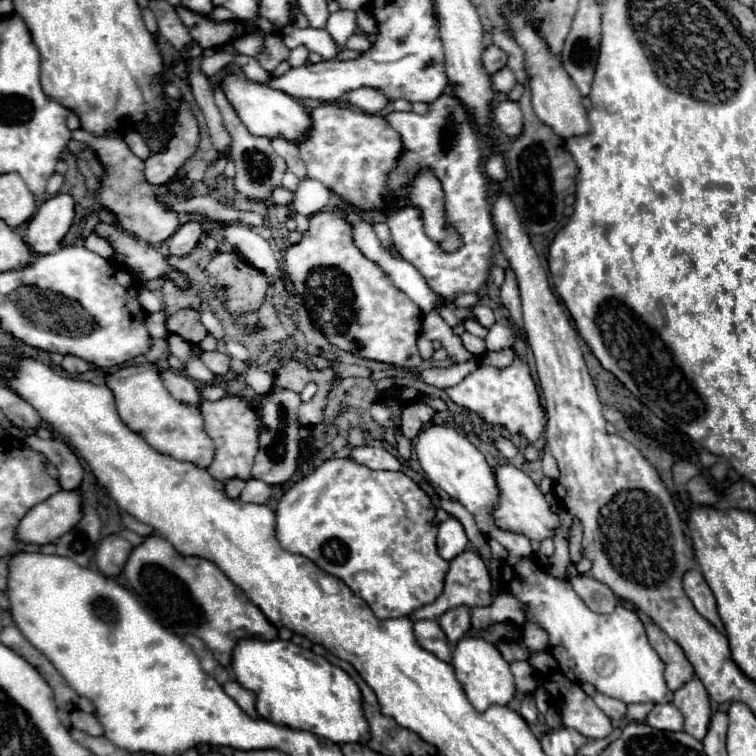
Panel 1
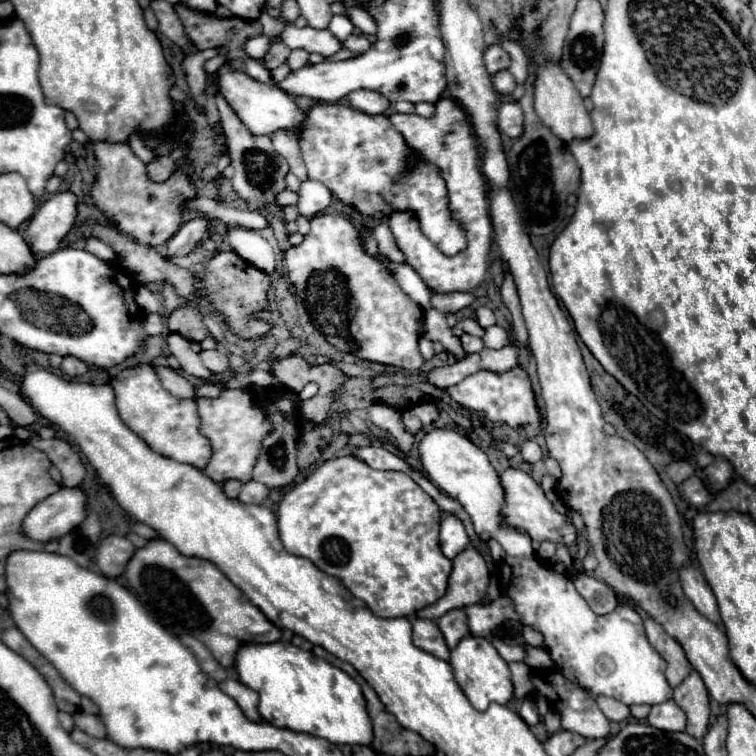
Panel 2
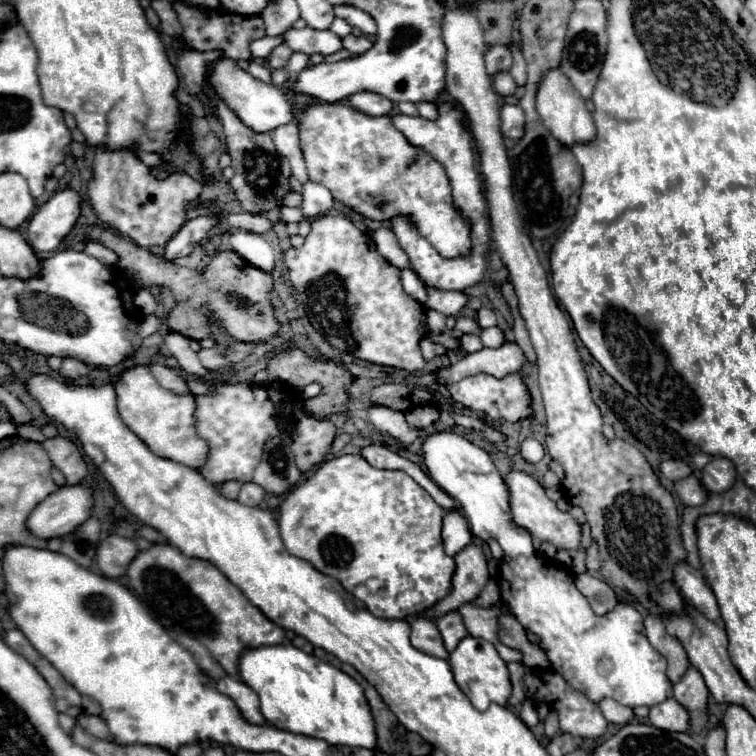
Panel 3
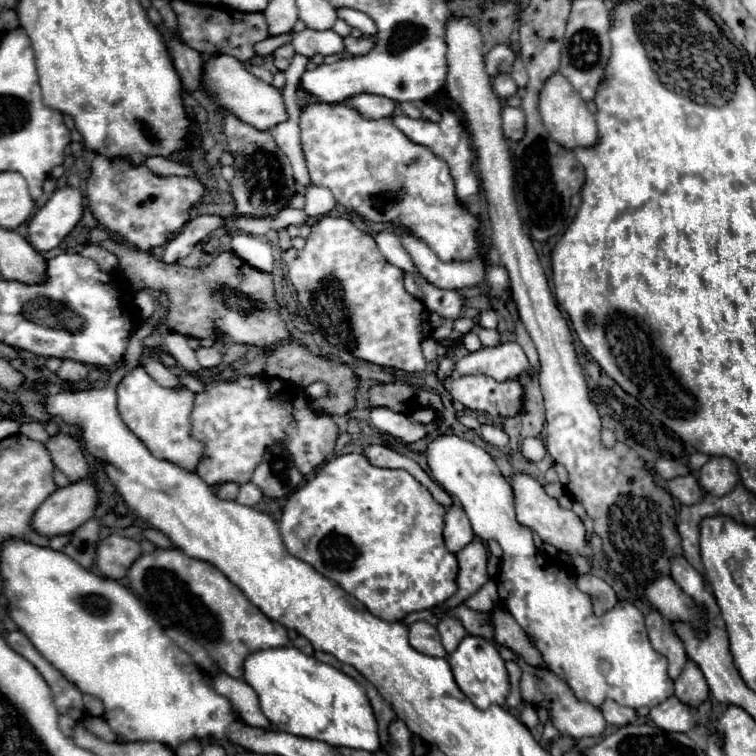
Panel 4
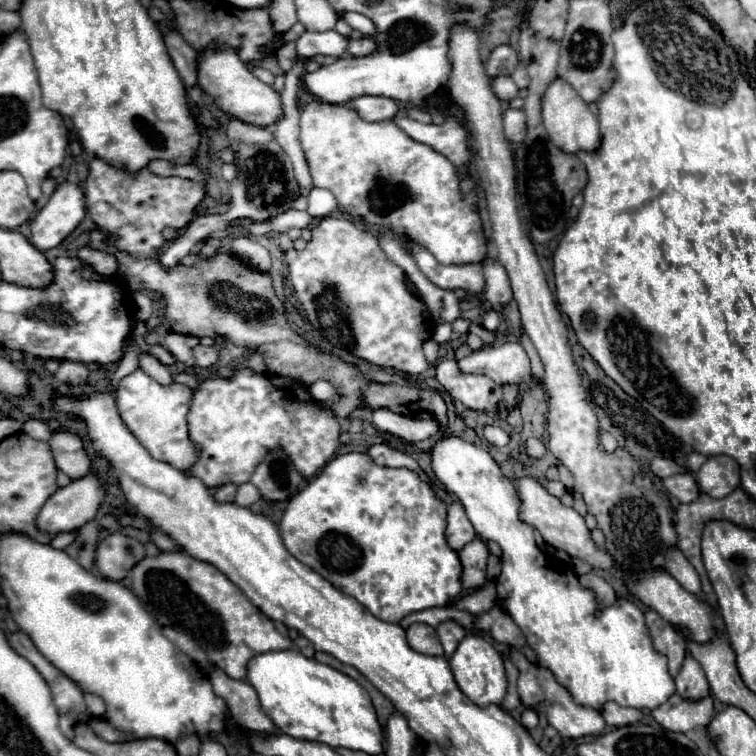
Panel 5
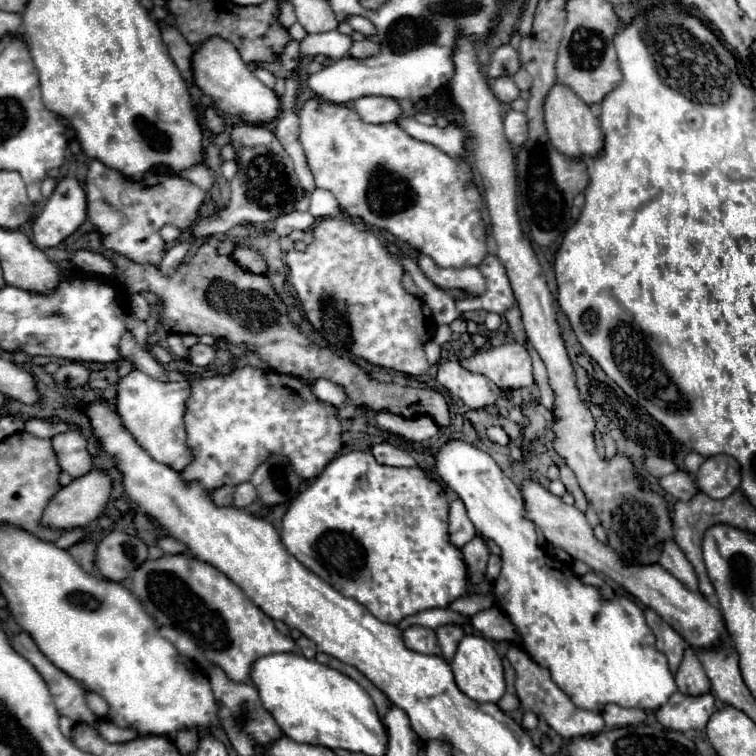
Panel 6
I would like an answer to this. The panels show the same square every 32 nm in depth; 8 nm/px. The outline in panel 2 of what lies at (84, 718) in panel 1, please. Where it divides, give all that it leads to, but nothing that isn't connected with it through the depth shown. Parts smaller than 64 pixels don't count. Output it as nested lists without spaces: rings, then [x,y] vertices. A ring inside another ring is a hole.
[[[76,712],[72,714],[72,720],[74,720],[74,726],[84,730],[86,734],[90,736],[96,736],[96,738],[104,738],[106,732],[104,732],[104,724],[100,722],[98,716],[94,714],[86,714],[86,712]]]

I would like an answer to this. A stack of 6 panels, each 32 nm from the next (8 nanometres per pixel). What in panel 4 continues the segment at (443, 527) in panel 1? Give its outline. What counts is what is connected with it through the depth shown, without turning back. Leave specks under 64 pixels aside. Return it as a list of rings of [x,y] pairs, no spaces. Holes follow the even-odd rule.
[[[458,504],[450,506],[446,510],[446,518],[444,518],[444,544],[446,544],[448,552],[456,554],[472,540],[474,540],[474,532],[472,532],[472,526],[470,526],[464,510]]]

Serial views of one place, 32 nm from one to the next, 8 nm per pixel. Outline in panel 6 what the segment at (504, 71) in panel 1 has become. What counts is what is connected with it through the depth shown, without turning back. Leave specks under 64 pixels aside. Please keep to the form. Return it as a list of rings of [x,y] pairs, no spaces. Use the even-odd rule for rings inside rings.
[[[510,76],[492,78],[488,84],[490,84],[492,92],[496,94],[496,98],[498,98],[500,102],[504,102],[504,104],[510,104],[510,102],[516,100],[518,94],[520,94],[520,90],[516,88],[516,84],[514,84],[514,80],[512,80]]]

